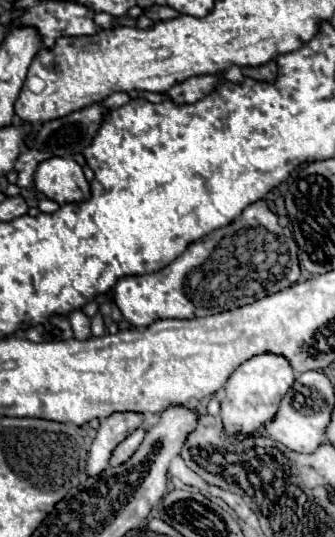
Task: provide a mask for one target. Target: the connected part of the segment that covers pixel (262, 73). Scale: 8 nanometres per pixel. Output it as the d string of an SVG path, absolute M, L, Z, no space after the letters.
M271 60L267 64L263 64L263 66L257 66L257 68L243 68L241 72L243 72L243 76L259 80L259 82L275 82L275 78L277 78L277 64Z

